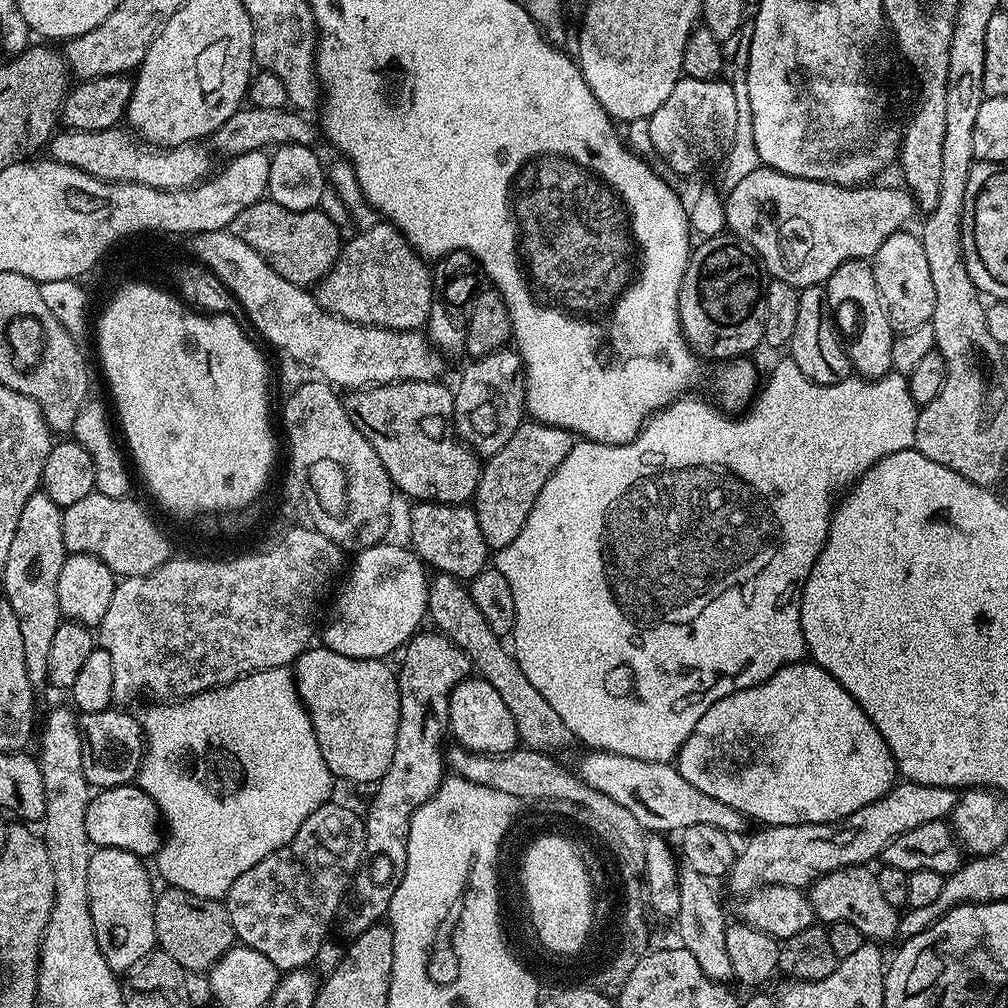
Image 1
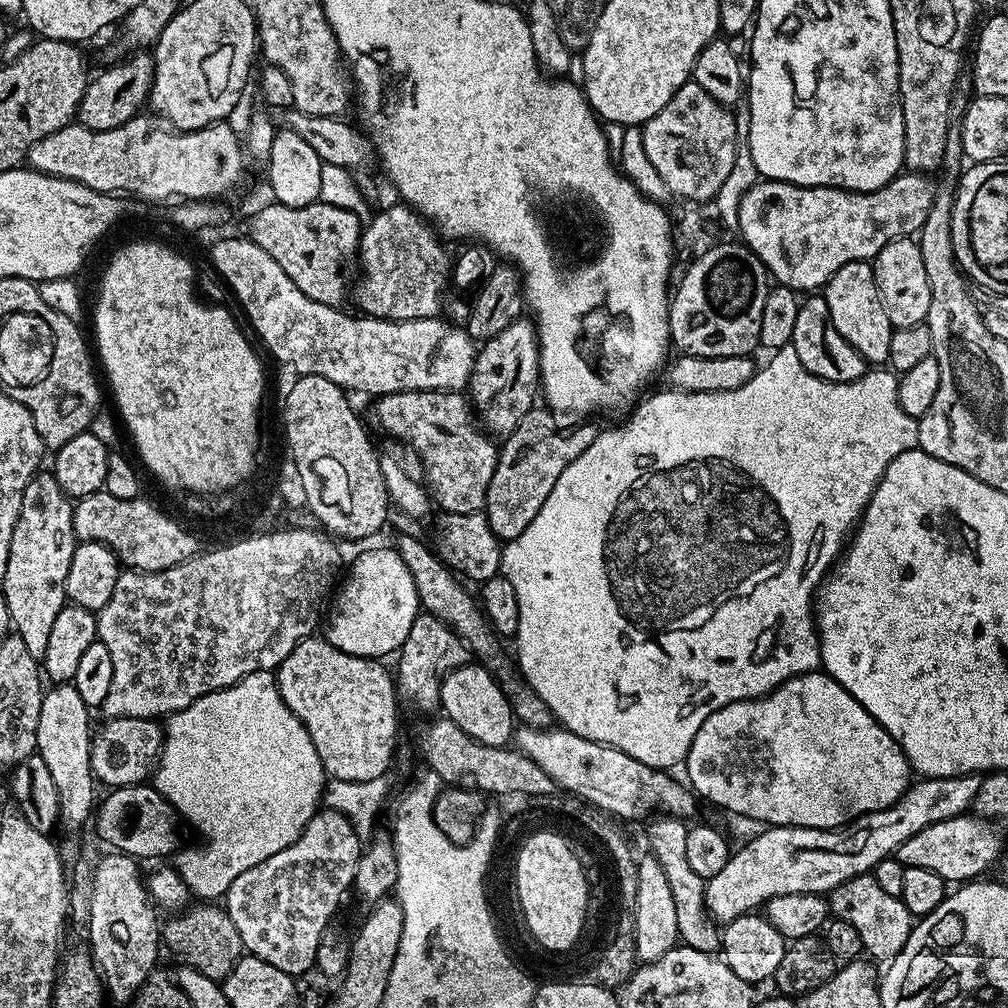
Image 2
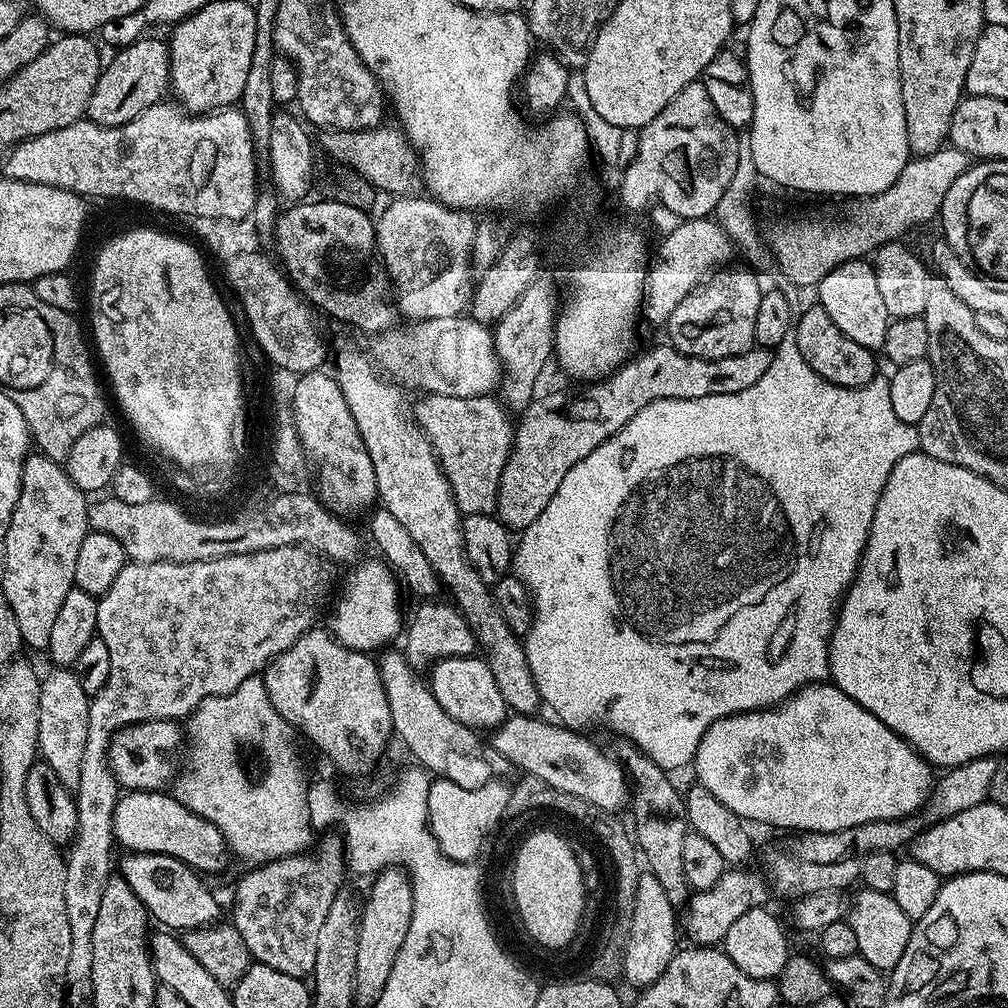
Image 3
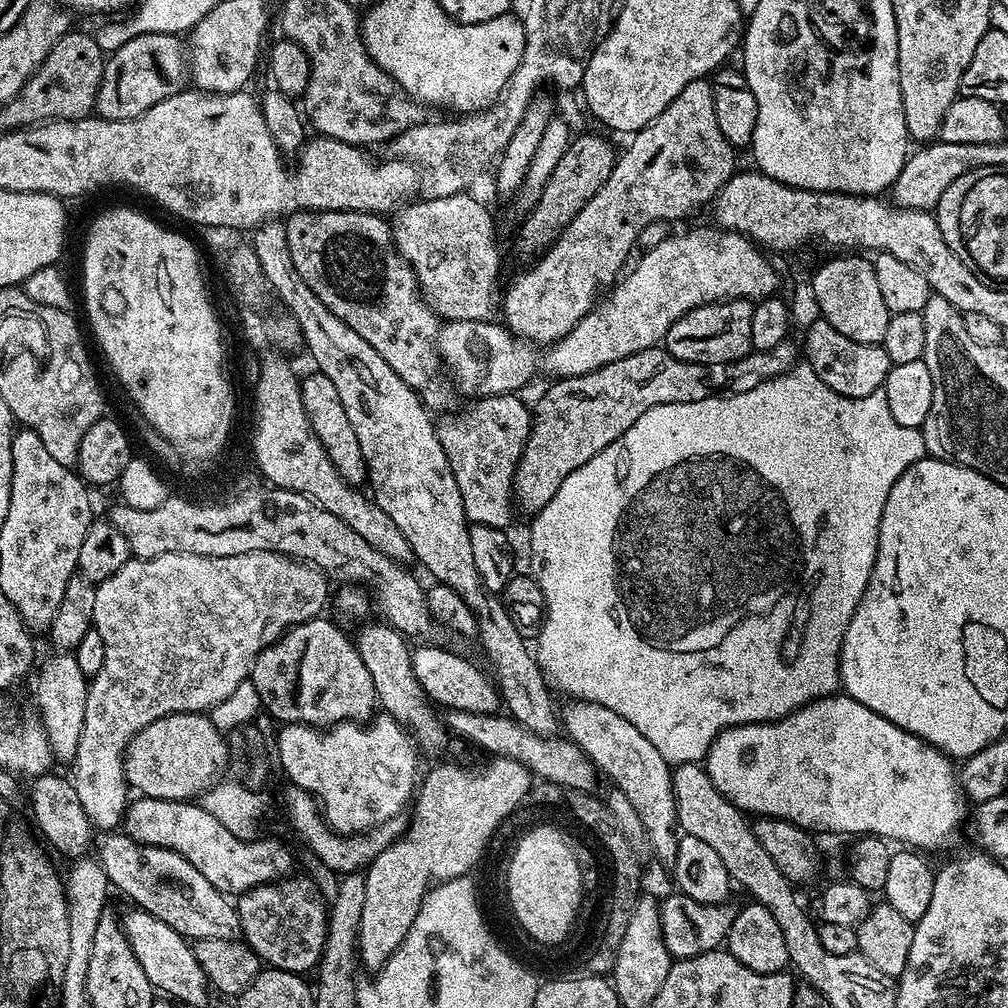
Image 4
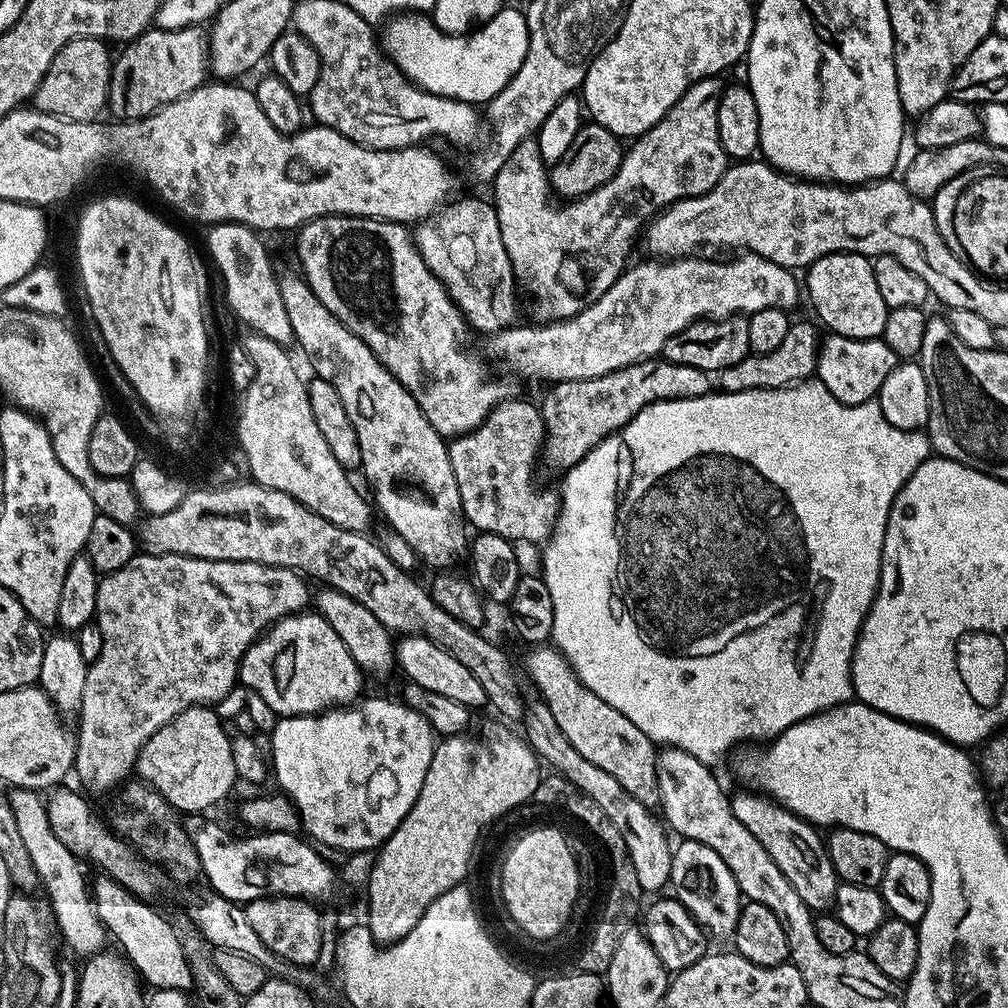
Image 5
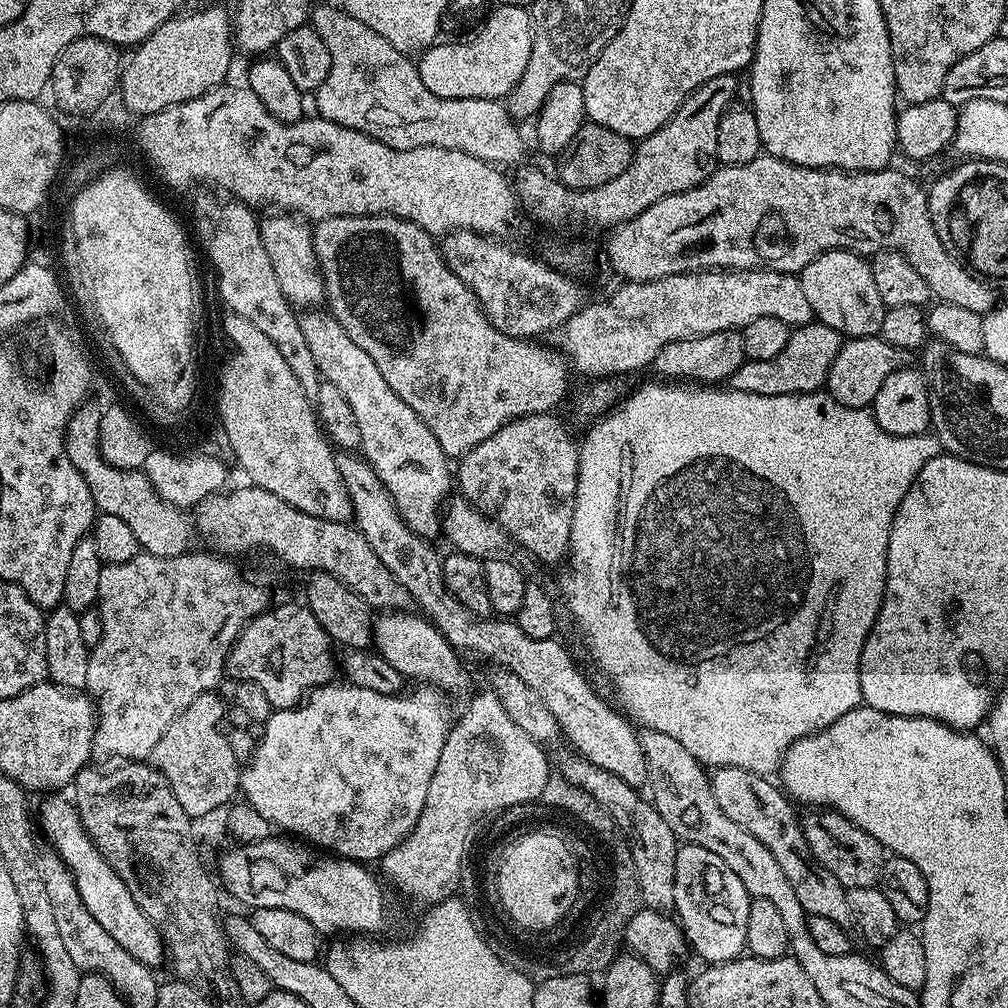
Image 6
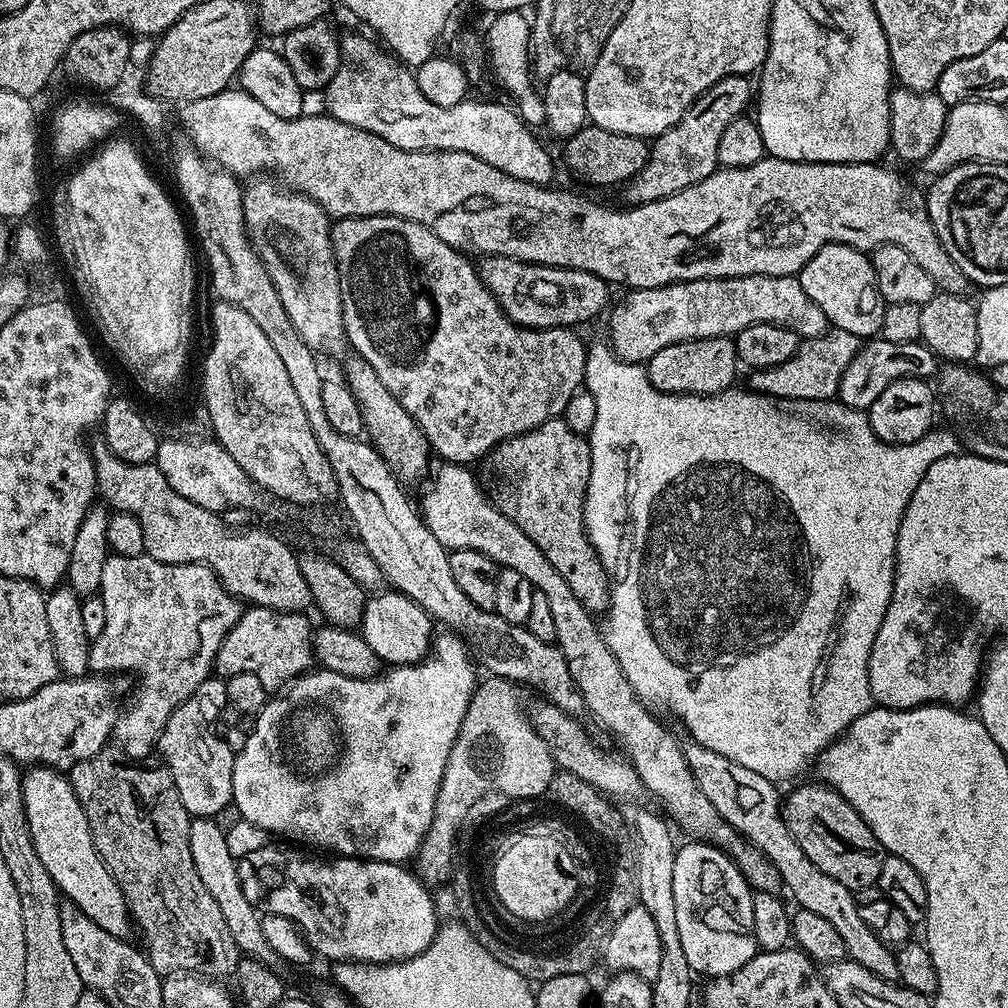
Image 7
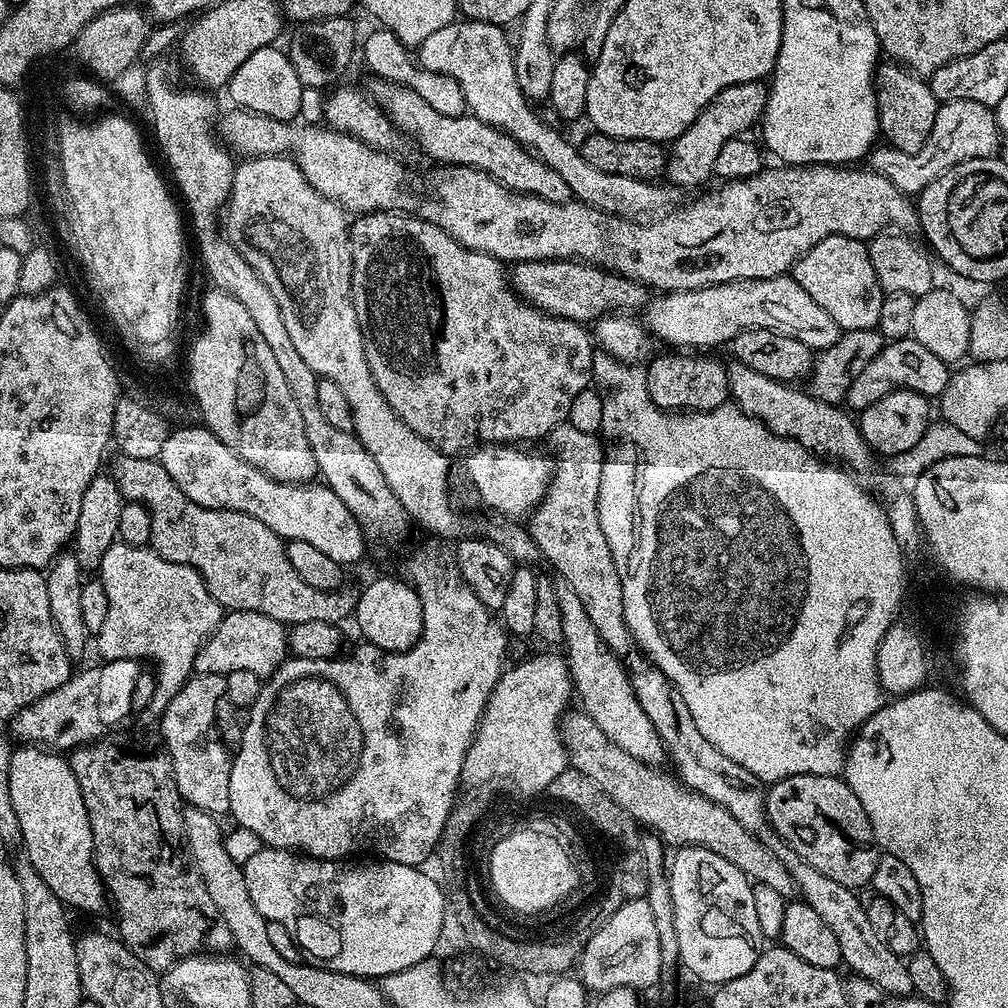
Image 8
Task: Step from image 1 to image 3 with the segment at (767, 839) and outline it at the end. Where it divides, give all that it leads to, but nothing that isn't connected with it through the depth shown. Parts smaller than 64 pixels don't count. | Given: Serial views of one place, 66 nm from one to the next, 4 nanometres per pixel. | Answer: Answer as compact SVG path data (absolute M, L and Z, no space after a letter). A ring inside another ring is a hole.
M983 756L949 768L944 776L935 781L932 791L922 809L922 815L905 816L903 820L883 820L866 822L837 832L806 832L791 837L785 848L772 848L764 856L764 868L768 871L768 880L784 896L802 897L814 894L814 890L845 890L860 880L860 861L862 854L870 852L896 852L900 847L911 845L912 839L925 825L937 824L962 814L962 810L971 810L985 803L990 797L990 784L994 782L997 761ZM732 866L724 871L722 878L713 888L705 892L693 891L689 895L688 903L682 908L682 928L688 931L693 945L716 946L726 938L726 930L734 926L734 921L742 918L746 910L754 910L767 905L768 892L764 889L764 880L756 872L747 872L744 866Z

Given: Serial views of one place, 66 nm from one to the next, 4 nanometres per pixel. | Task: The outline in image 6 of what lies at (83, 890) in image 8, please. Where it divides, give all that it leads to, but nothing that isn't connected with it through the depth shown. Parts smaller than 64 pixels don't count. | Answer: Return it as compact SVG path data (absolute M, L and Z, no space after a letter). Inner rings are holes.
M64 794L49 796L52 797L40 808L38 828L39 831L40 828L44 831L45 838L52 843L49 844L51 851L60 855L62 862L66 862L78 886L78 894L82 894L82 903L86 910L90 910L90 915L101 924L102 930L106 930L106 934L110 934L110 938L114 938L114 942L118 942L118 946L122 946L126 954L134 954L134 958L138 958L138 962L148 968L159 969L159 964L165 963L166 949L154 922L150 922L150 918L142 914L142 906L134 902L134 894L130 894L126 882L122 882L119 874L106 863L92 839L88 837L88 831L82 826L75 803L69 797L67 800Z

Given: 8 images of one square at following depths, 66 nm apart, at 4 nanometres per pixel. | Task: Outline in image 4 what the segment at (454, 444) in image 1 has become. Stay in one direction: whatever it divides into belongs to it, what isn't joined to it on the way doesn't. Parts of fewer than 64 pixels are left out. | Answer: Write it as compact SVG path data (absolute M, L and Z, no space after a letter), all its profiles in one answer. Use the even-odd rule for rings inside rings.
M516 394L485 396L469 403L468 412L453 411L435 425L462 494L464 513L472 524L507 529L512 520L512 483L532 429L532 412L520 398Z

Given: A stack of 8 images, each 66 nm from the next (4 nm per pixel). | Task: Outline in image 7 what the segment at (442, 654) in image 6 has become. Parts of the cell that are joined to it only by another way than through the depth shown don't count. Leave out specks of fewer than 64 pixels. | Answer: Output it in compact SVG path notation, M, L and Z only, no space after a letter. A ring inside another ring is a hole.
M387 590L388 592L384 592L381 591L379 594L376 595L380 595L381 596L376 596L371 599L369 599L367 601L367 603L365 603L364 605L364 613L362 614L362 618L360 619L360 623L358 625L358 632L360 634L360 636L363 637L364 641L366 642L366 644L368 646L370 646L370 648L372 650L374 650L374 652L376 653L376 655L378 656L378 658L385 664L388 666L399 666L401 664L419 664L421 659L422 659L422 653L420 653L420 644L424 644L429 641L431 641L433 639L434 636L434 631L432 632L432 628L434 629L434 621L432 619L431 616L429 616L428 611L426 611L425 608L423 608L422 606L418 606L416 603L414 603L414 601L412 601L410 599L410 597L404 595L404 593L402 592L398 592L395 590Z

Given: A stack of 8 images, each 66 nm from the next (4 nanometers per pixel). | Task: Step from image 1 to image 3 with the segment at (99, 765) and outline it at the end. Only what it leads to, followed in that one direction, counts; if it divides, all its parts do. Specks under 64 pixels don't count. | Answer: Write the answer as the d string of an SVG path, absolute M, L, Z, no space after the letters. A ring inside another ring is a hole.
M147 720L131 724L115 732L108 743L108 765L116 783L124 790L159 792L167 789L173 783L181 756L182 728L174 720Z

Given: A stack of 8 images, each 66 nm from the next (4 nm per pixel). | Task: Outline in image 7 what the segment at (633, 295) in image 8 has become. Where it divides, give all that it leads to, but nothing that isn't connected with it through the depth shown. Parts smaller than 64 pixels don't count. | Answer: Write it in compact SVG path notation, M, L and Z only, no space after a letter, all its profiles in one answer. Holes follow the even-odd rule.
M493 256L487 263L488 269L483 269L482 275L488 291L498 301L500 309L524 328L575 329L576 324L594 319L604 307L609 307L610 285L593 272L548 268L544 264L527 264L524 260L511 260L505 256Z

